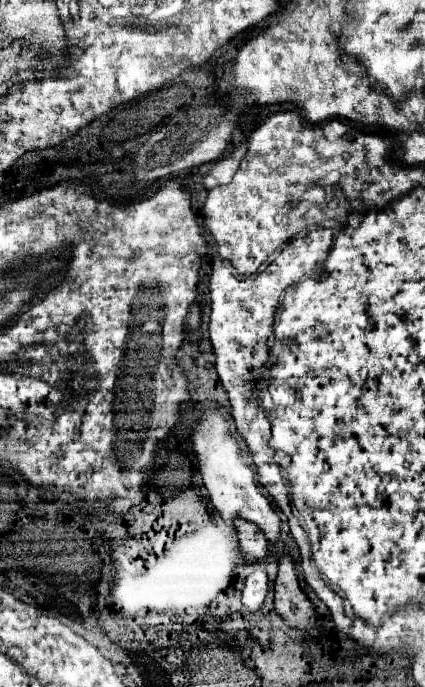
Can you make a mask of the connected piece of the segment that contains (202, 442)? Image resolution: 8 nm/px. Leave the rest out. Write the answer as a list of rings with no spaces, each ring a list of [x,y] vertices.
[[[203,410],[199,426],[193,432],[193,448],[199,458],[199,472],[201,472],[203,484],[211,494],[209,500],[217,508],[221,518],[225,522],[233,522],[235,518],[253,522],[257,528],[263,530],[269,546],[273,546],[279,540],[281,520],[277,512],[273,510],[273,506],[269,504],[269,500],[259,492],[255,484],[255,470],[253,466],[247,464],[247,458],[243,456],[239,442],[231,438],[229,424],[219,410]]]

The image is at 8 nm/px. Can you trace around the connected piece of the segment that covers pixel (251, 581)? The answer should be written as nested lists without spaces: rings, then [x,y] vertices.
[[[257,568],[247,580],[245,580],[245,588],[243,588],[243,606],[249,610],[249,612],[257,612],[261,610],[263,602],[265,602],[265,596],[267,596],[267,590],[269,590],[269,584],[267,584],[267,574]]]

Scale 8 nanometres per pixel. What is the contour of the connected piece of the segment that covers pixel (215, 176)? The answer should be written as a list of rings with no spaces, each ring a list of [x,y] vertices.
[[[225,156],[221,160],[217,160],[213,164],[213,168],[209,170],[209,174],[205,176],[205,188],[211,190],[215,186],[223,186],[223,184],[229,184],[233,174],[237,172],[239,168],[239,160],[233,158],[233,156]]]

